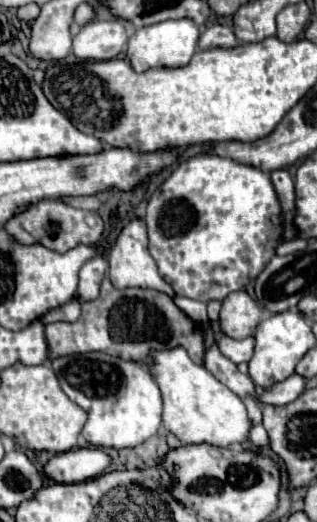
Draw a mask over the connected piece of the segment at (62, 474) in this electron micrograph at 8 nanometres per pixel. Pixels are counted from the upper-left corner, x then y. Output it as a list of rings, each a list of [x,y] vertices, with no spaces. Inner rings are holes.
[[[84,447],[54,455],[44,465],[44,473],[56,483],[82,483],[104,473],[110,467],[110,463],[112,457],[106,455],[102,449]]]

